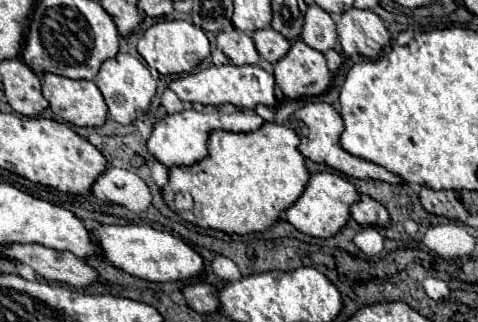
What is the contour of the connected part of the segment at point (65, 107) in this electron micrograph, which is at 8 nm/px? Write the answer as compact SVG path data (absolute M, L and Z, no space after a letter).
M45 73L45 77L43 77L43 97L49 101L53 113L63 117L71 125L99 127L107 119L105 99L103 99L101 91L97 89L97 85L93 81L75 81L75 79L69 79L69 77Z

